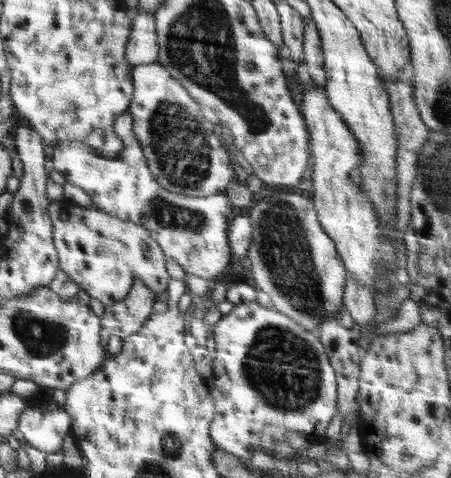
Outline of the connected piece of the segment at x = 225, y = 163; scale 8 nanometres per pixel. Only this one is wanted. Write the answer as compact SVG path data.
M160 64L136 66L133 68L132 76L133 95L128 111L132 117L133 133L142 147L154 180L162 188L186 196L203 197L224 192L227 186L236 180L236 174L229 154L216 136L217 127L202 115L199 104Z

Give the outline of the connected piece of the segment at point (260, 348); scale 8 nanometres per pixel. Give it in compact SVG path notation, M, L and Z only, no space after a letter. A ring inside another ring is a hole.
M256 301L234 306L230 314L221 317L213 326L216 352L213 357L212 391L214 419L209 431L216 449L248 460L254 450L274 454L275 444L285 442L287 432L324 435L328 423L337 413L337 380L335 370L319 340L319 330L306 330L295 320L264 308Z

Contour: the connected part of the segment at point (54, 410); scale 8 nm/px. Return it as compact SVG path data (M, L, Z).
M56 402L44 408L26 408L16 428L26 443L45 453L61 451L66 434L71 432L71 419Z

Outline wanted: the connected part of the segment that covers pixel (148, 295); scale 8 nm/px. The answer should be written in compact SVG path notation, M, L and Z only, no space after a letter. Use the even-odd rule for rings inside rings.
M135 281L130 293L120 302L108 305L101 318L101 328L122 340L134 335L154 314L153 305L160 298L142 282Z

